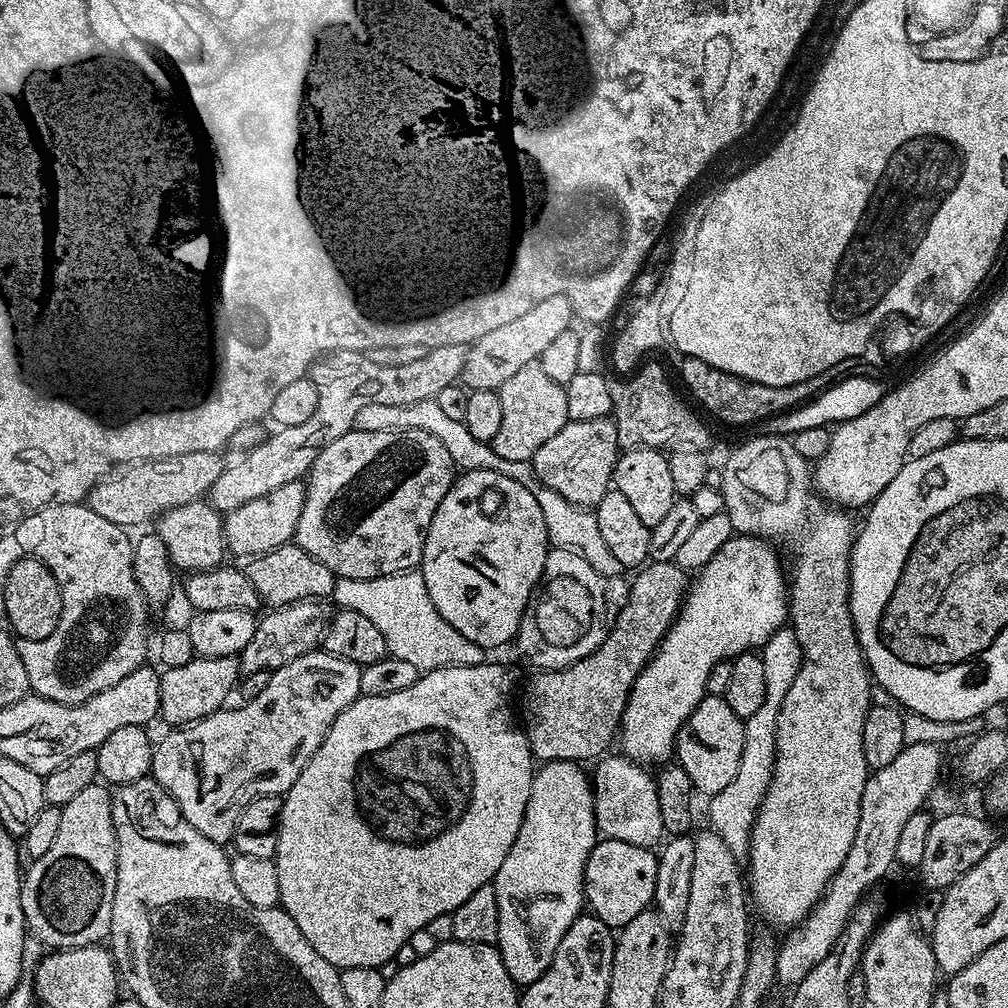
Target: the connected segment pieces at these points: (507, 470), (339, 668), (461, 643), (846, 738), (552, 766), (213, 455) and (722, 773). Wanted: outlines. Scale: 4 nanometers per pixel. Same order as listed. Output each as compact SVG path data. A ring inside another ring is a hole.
M436 399L402 406L382 406L381 404L362 406L362 410L358 410L358 415L354 418L354 429L358 432L369 432L370 430L397 432L399 428L426 430L426 434L434 434L434 438L438 438L438 442L442 442L442 446L446 446L446 451L450 454L453 465L457 469L465 472L494 470L494 474L506 474L506 478L514 478L514 482L531 486L534 498L538 498L538 506L542 506L542 514L546 518L546 534L551 547L570 550L570 554L578 554L578 558L586 558L586 562L590 562L590 566L594 566L594 570L598 570L598 574L619 577L625 575L626 569L622 566L622 562L618 562L618 558L614 558L614 554L610 554L610 549L602 539L598 518L593 509L583 508L574 502L566 502L566 498L562 498L562 494L557 494L545 484L537 482L529 461L514 462L511 458L502 458L500 455L494 454L491 443L474 438L474 434L470 434L470 430L466 430L464 422L454 422L450 418L446 418L446 414L442 414L442 409L438 407Z
M323 650L307 652L302 658L294 658L294 662L286 662L286 666L272 672L266 690L258 698L243 701L240 707L244 708L225 706L193 724L169 731L172 733L152 749L152 779L172 795L178 810L198 834L206 834L215 844L227 845L227 840L229 843L238 831L242 810L255 796L283 797L298 782L306 762L314 758L338 714L361 695L361 669L353 660Z
M423 571L386 574L382 578L339 578L331 599L336 600L337 609L363 614L382 633L382 638L386 638L390 655L410 662L420 674L435 668L485 663L485 649L470 642L470 638L462 638L462 634L438 614L438 606L434 606L430 590L426 590Z
M753 435L753 440L748 440L745 444L740 444L728 456L728 461L722 464L720 473L722 474L722 486L720 493L724 499L724 511L727 512L732 523L733 533L742 536L759 536L760 539L771 542L773 545L781 546L785 544L788 552L796 556L796 561L790 568L790 591L788 593L788 614L790 626L798 638L798 646L804 651L804 663L798 670L798 678L794 678L794 683L790 685L790 690L786 690L786 698L782 698L782 706L774 713L774 739L776 741L776 761L774 770L770 778L770 786L760 803L760 809L756 815L756 821L750 834L748 843L748 855L746 857L746 892L754 905L754 912L765 920L767 927L772 930L776 928L795 929L810 914L810 910L818 903L820 896L826 890L830 878L842 866L846 859L846 853L854 843L854 834L858 830L858 814L862 810L862 790L866 790L866 782L870 775L870 769L866 762L866 754L862 750L862 726L866 726L866 714L874 703L872 688L874 681L868 671L868 665L864 658L864 651L860 649L860 643L856 637L856 628L852 624L852 611L848 605L848 575L850 574L850 562L852 561L852 542L854 539L854 524L847 516L847 511L825 502L810 487L810 464L794 450L791 439L782 436L760 436Z
M550 760L541 763L535 769L532 785L530 786L530 802L526 802L526 814L522 818L522 826L518 830L518 838L514 838L514 846L510 846L510 854L506 854L502 866L498 866L498 874L492 881L492 889L494 890L494 898L498 902L498 938L495 947L500 949L500 957L506 966L506 970L510 974L510 978L518 986L527 986L538 982L538 978L542 978L542 974L550 966L550 962L554 958L554 950L558 950L558 942L562 942L562 938L566 934L566 930L570 930L570 926L585 911L586 901L584 899L584 867L588 861L588 856L592 852L592 847L598 843L598 829L596 827L596 811L594 810L594 802L592 794L593 785L590 783L590 776L583 772L581 765L574 760Z
M194 450L190 454L141 463L135 470L125 471L128 472L125 476L101 478L88 491L86 503L90 510L94 510L94 514L106 518L106 522L114 522L122 529L132 530L135 524L155 521L172 508L207 497L214 482L218 482L218 474L222 474L226 467L226 460L222 457L220 452Z
M705 695L704 701L690 714L676 736L675 759L690 778L697 793L705 792L711 798L723 790L734 779L738 762L742 762L742 742L744 741L744 721L726 706L723 696Z

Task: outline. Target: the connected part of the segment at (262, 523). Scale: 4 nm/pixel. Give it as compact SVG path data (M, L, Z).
M298 479L286 486L278 486L278 490L270 490L270 494L262 494L262 498L254 498L254 502L246 502L238 506L238 510L227 513L223 517L227 551L231 555L233 552L243 558L255 558L289 543L296 535L298 514L302 514L304 505L305 487L305 481Z

